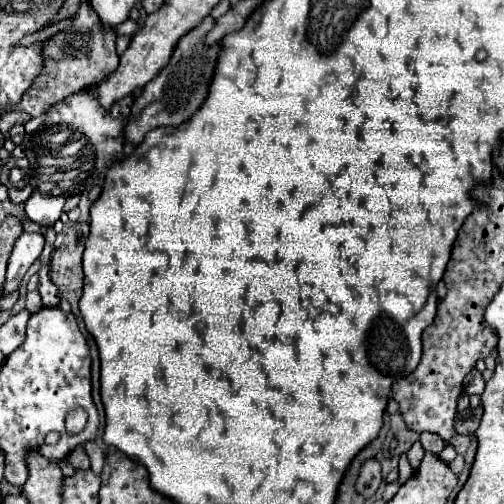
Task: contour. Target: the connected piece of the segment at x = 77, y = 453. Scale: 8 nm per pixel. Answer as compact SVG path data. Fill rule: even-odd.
M84 448L74 450L72 456L68 456L68 462L70 462L74 468L80 468L80 470L88 470L88 468L90 468L90 460L88 460Z

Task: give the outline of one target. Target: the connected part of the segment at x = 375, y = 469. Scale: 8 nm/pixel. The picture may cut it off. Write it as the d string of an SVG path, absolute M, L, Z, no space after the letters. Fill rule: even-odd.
M368 460L362 470L360 470L360 478L356 482L356 490L364 496L370 498L376 494L380 486L380 464L376 460Z

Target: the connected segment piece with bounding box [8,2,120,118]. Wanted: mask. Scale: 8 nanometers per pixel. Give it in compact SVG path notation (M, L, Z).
M86 2L78 8L76 20L68 28L68 32L60 32L46 42L44 56L48 60L44 60L44 70L28 88L28 94L24 94L22 102L18 102L16 106L8 106L8 112L20 110L36 118L42 112L46 112L48 106L52 106L52 102L60 102L60 98L68 98L68 94L76 94L84 88L90 88L94 82L100 82L100 78L116 70L120 60L116 52L116 32L104 28L96 12Z

